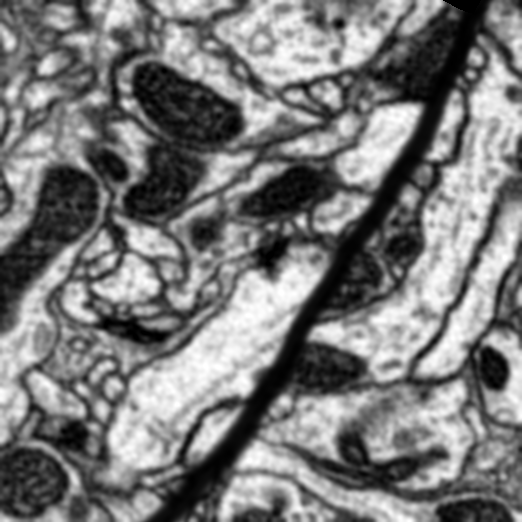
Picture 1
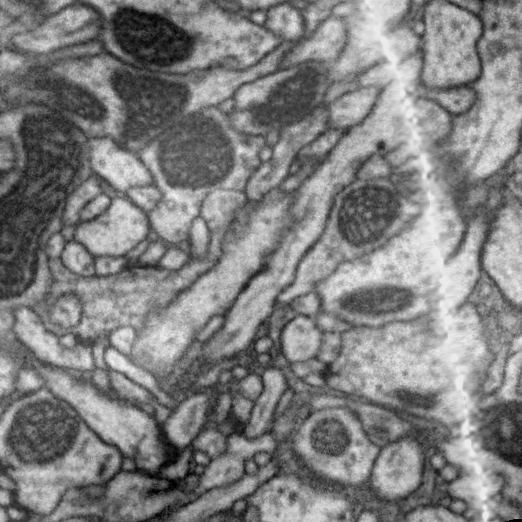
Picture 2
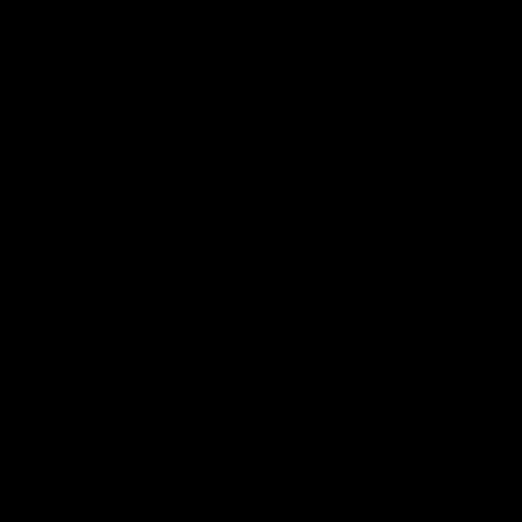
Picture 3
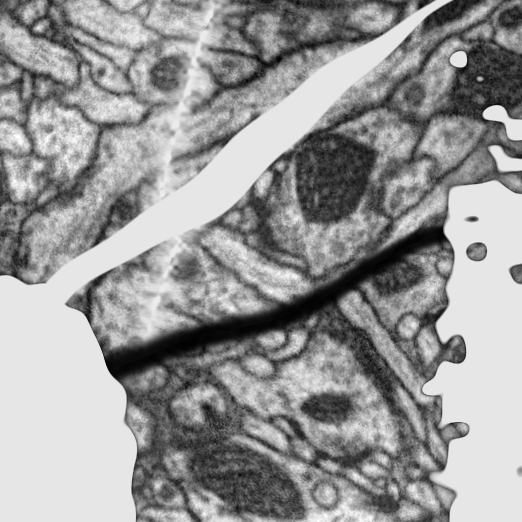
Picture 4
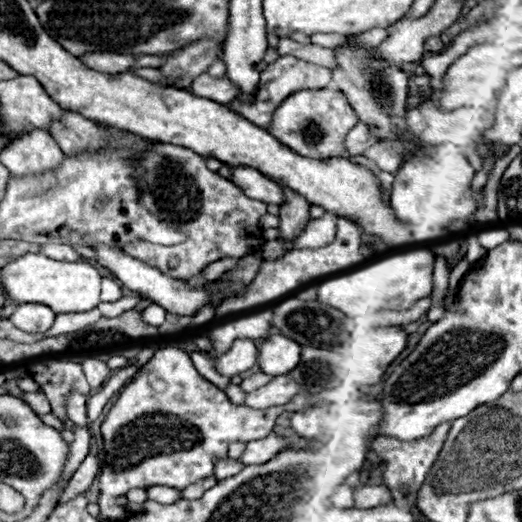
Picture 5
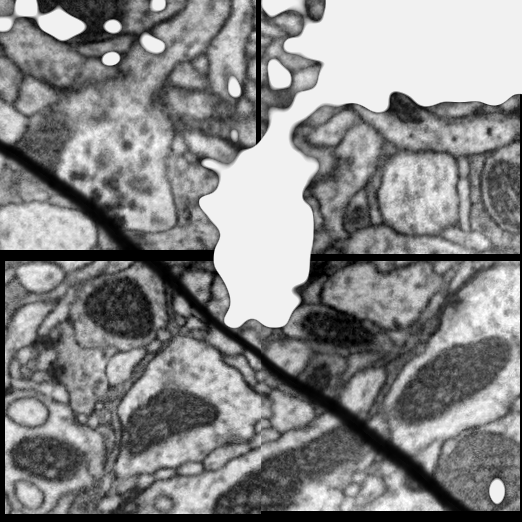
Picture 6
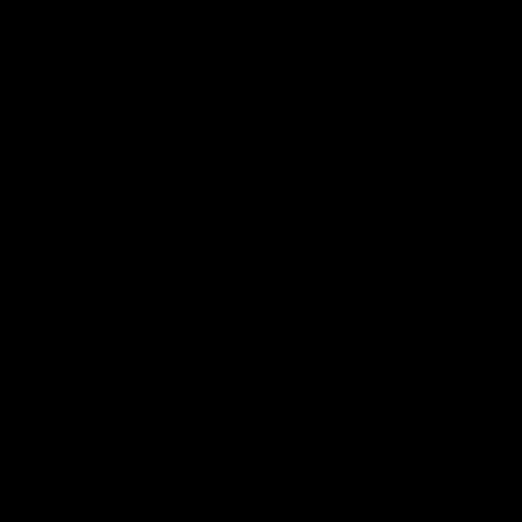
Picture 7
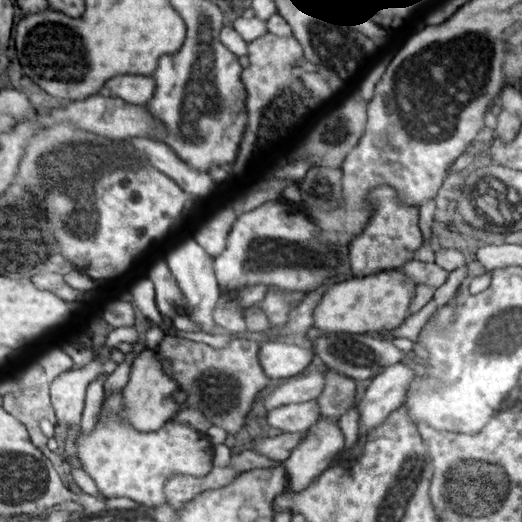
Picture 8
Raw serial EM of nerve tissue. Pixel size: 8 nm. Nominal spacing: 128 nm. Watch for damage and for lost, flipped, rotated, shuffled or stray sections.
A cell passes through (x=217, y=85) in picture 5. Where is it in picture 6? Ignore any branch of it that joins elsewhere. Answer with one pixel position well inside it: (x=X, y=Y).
(x=185, y=76)

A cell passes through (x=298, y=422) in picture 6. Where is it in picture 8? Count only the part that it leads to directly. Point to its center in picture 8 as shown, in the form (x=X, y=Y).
(x=278, y=449)

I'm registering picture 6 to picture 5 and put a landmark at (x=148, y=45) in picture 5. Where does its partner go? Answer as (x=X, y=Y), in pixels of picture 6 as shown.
(x=137, y=26)

